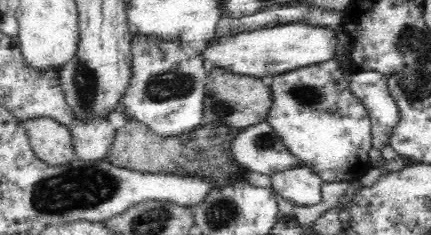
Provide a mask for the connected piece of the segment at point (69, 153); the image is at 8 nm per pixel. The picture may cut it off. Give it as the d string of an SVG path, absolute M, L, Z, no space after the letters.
M44 116L19 122L30 138L36 157L56 165L74 159L76 153L69 125Z

